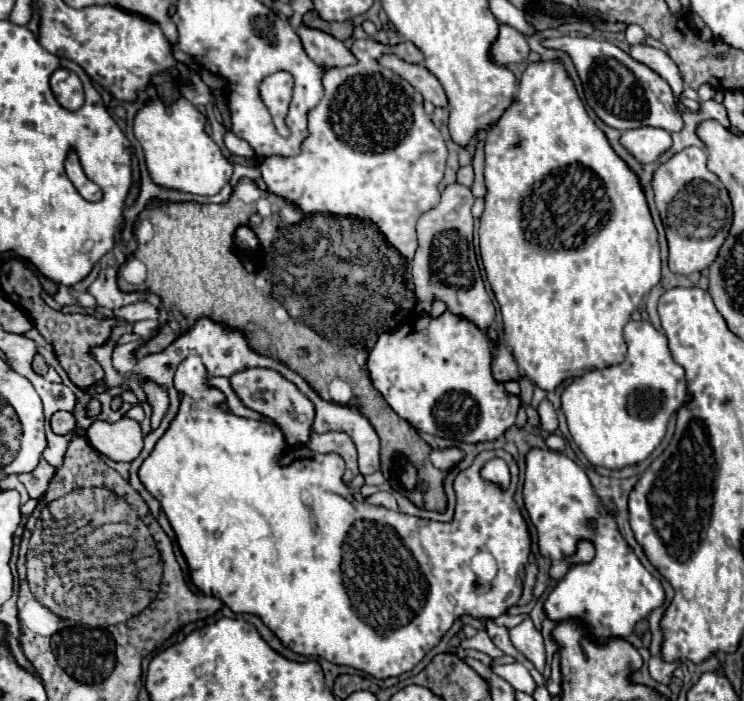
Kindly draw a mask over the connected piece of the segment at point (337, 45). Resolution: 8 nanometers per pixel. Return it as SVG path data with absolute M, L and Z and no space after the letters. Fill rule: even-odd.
M298 27L298 35L302 39L308 57L320 67L344 67L356 61L342 41L334 39L324 31Z

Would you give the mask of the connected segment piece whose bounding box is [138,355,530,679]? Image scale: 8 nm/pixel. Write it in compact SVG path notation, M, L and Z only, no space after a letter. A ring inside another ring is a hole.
M190 355L186 357L174 375L174 387L178 391L180 397L180 407L176 417L172 419L170 427L166 429L166 433L158 439L156 447L152 449L152 453L144 459L138 477L144 483L144 487L160 501L174 533L176 533L176 541L180 545L180 551L186 557L188 569L190 569L190 579L192 583L206 595L214 595L218 597L226 607L230 607L234 613L256 613L258 617L262 617L262 621L280 637L280 641L290 647L294 653L300 655L312 655L312 657L322 657L330 663L336 665L348 665L354 669L362 669L368 675L376 677L376 679L386 679L386 677L396 677L402 675L410 669L414 669L422 657L434 647L438 645L438 641L442 639L442 635L452 627L454 619L458 615L474 615L478 619L494 619L498 615L502 615L502 609L506 611L508 607L516 605L520 595L522 595L522 583L524 583L524 567L528 563L528 555L530 555L530 531L528 525L514 501L519 471L516 467L516 461L512 459L510 453L502 451L502 449L494 449L494 451L482 451L476 455L474 463L460 471L454 479L454 491L456 491L456 513L454 519L450 523L440 523L440 521L428 521L428 519L420 519L420 517L412 517L400 511L390 511L384 507L372 507L368 503L356 501L350 493L350 489L344 485L342 475L344 475L344 459L336 453L324 453L324 455L314 455L310 453L310 457L306 459L294 459L294 449L288 445L284 433L280 431L280 427L276 425L268 425L266 421L254 421L254 419L246 419L246 417L236 417L234 413L222 409L226 395L210 385L210 375L202 363L202 359L198 355ZM500 457L508 463L510 467L510 487L502 489L500 485L482 479L480 471L484 467L486 461ZM356 521L364 521L364 551L356 551L352 547L348 547L348 573L342 573L342 559L344 559L344 541L350 533L350 527ZM480 551L488 551L494 555L494 559L498 561L498 575L492 581L490 589L484 593L478 593L476 589L476 575L470 569L470 561L476 553Z

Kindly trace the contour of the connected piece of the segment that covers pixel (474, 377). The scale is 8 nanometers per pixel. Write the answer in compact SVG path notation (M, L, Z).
M444 311L440 317L428 317L426 329L416 331L412 323L396 331L382 333L368 355L368 373L374 387L384 395L390 407L406 419L414 429L438 437L456 439L464 443L480 443L498 439L508 427L516 423L520 397L510 395L492 375L492 351L486 333L468 317Z

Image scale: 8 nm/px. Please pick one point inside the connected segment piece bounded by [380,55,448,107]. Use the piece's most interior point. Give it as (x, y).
(418, 75)

